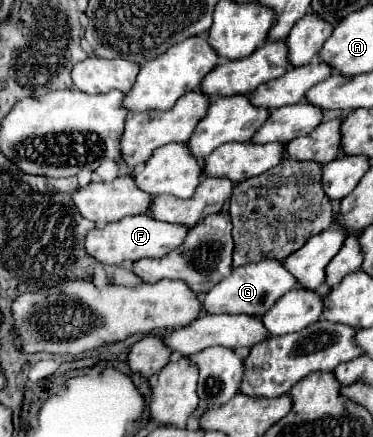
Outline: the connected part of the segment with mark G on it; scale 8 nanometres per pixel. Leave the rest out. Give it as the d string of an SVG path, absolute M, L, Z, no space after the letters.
M265 258L257 264L245 264L233 268L231 276L221 280L221 284L213 286L207 294L203 294L203 306L209 314L253 314L263 316L275 302L289 290L297 288L297 278L283 266L281 260Z

